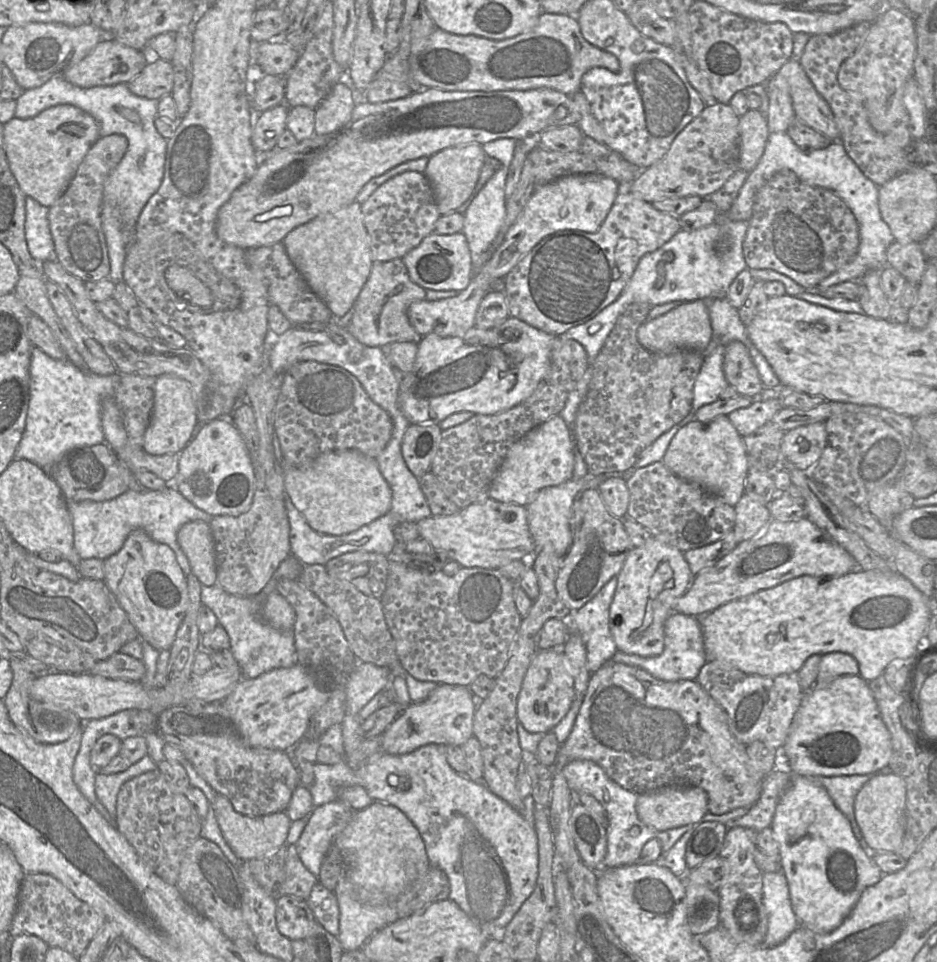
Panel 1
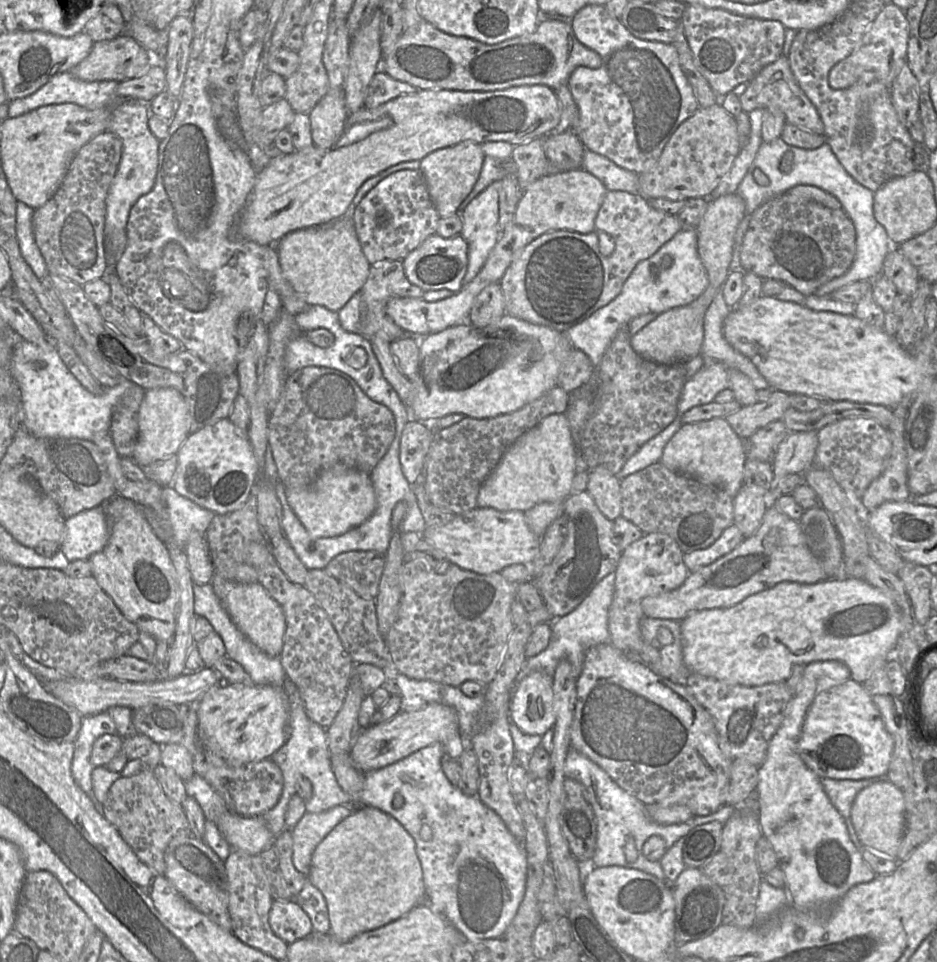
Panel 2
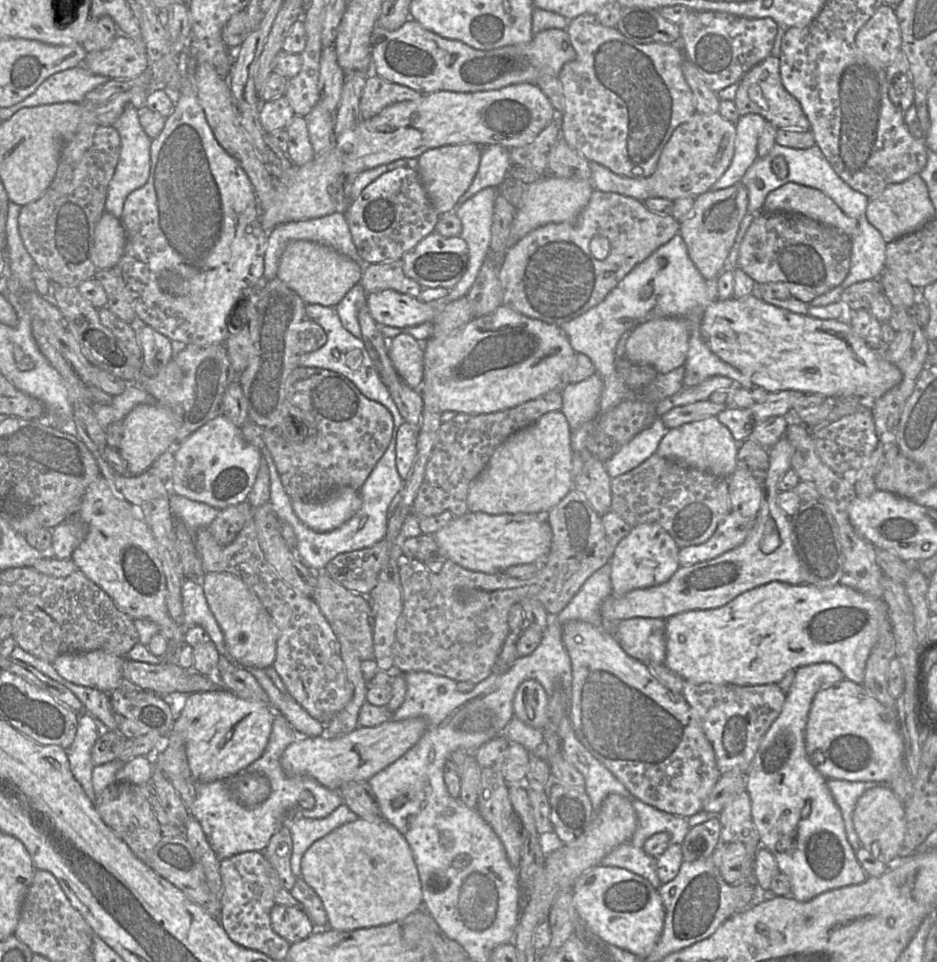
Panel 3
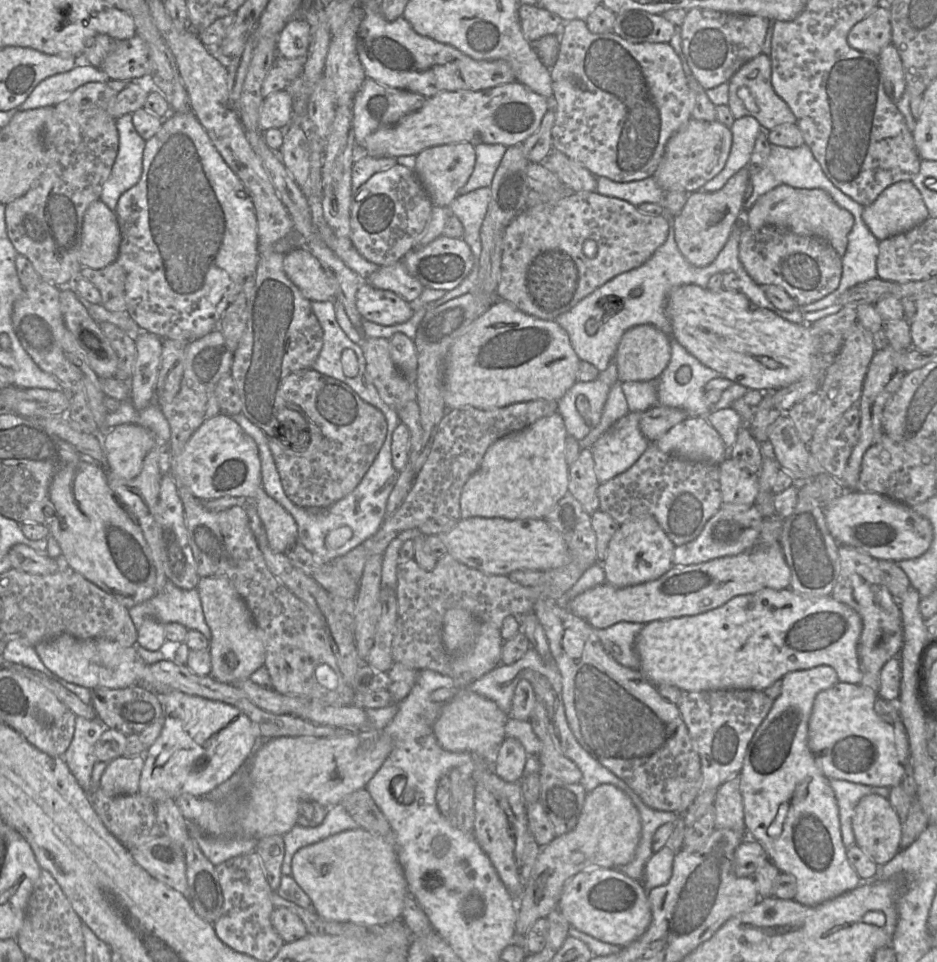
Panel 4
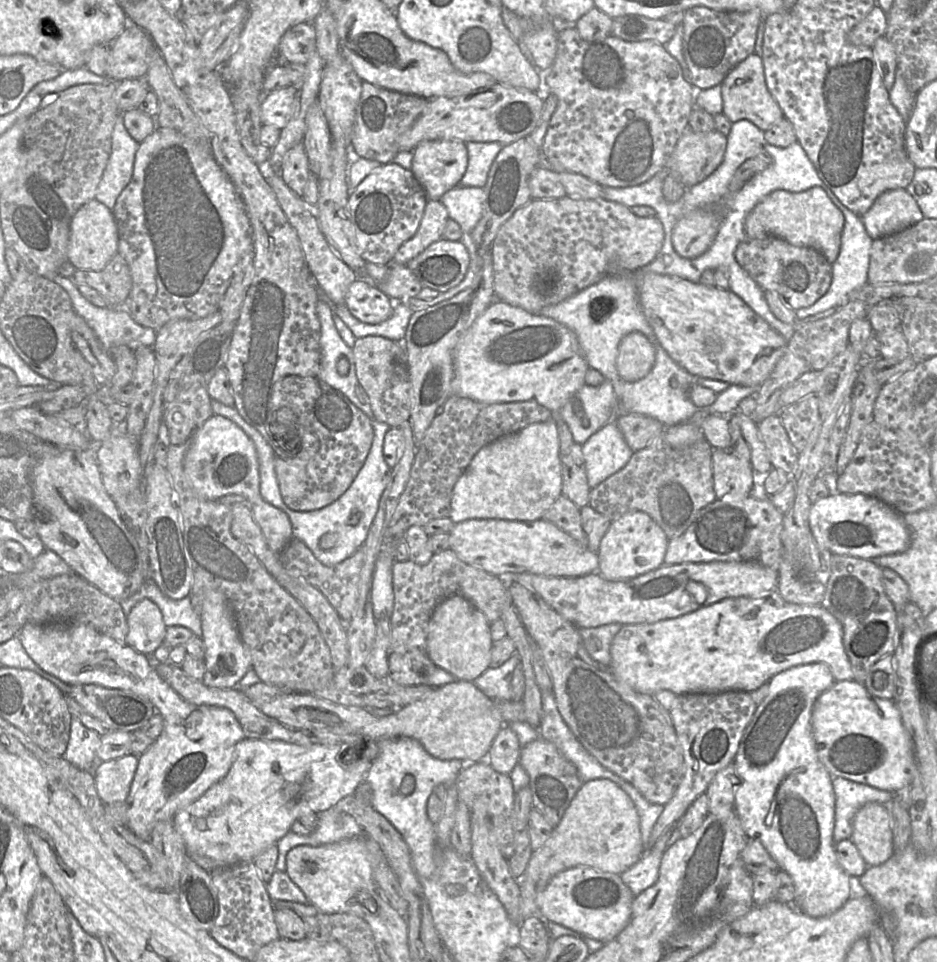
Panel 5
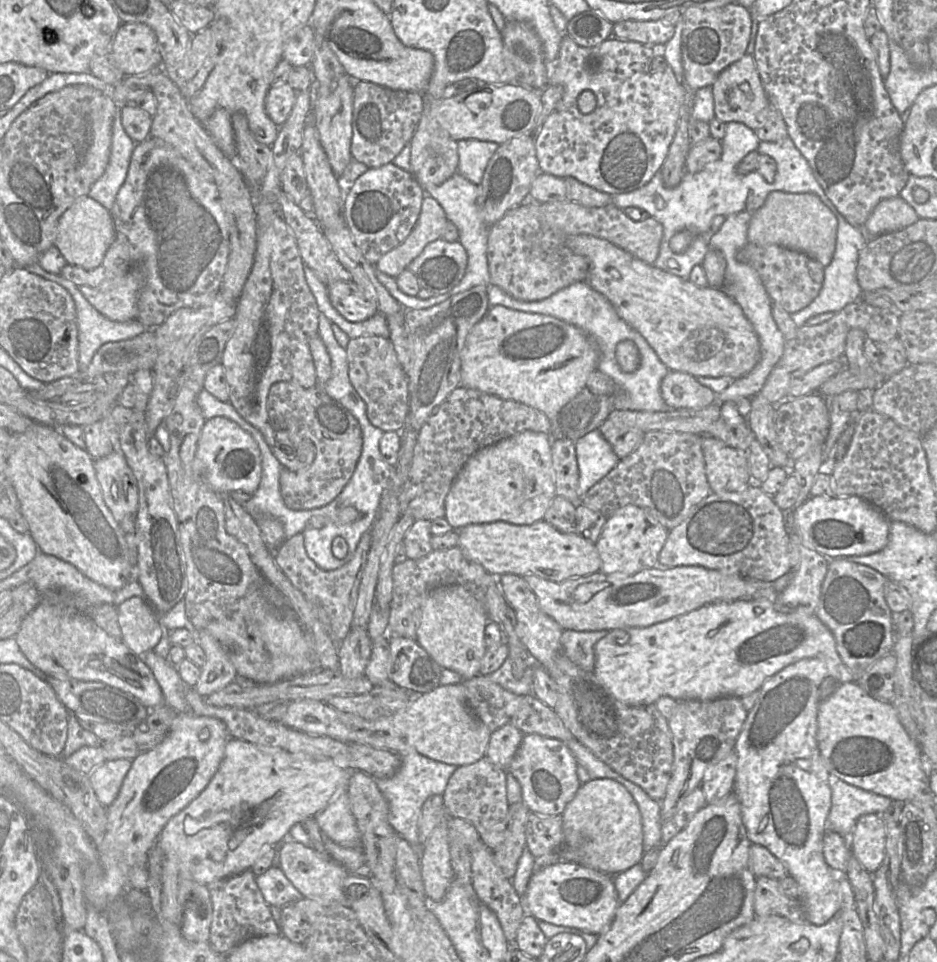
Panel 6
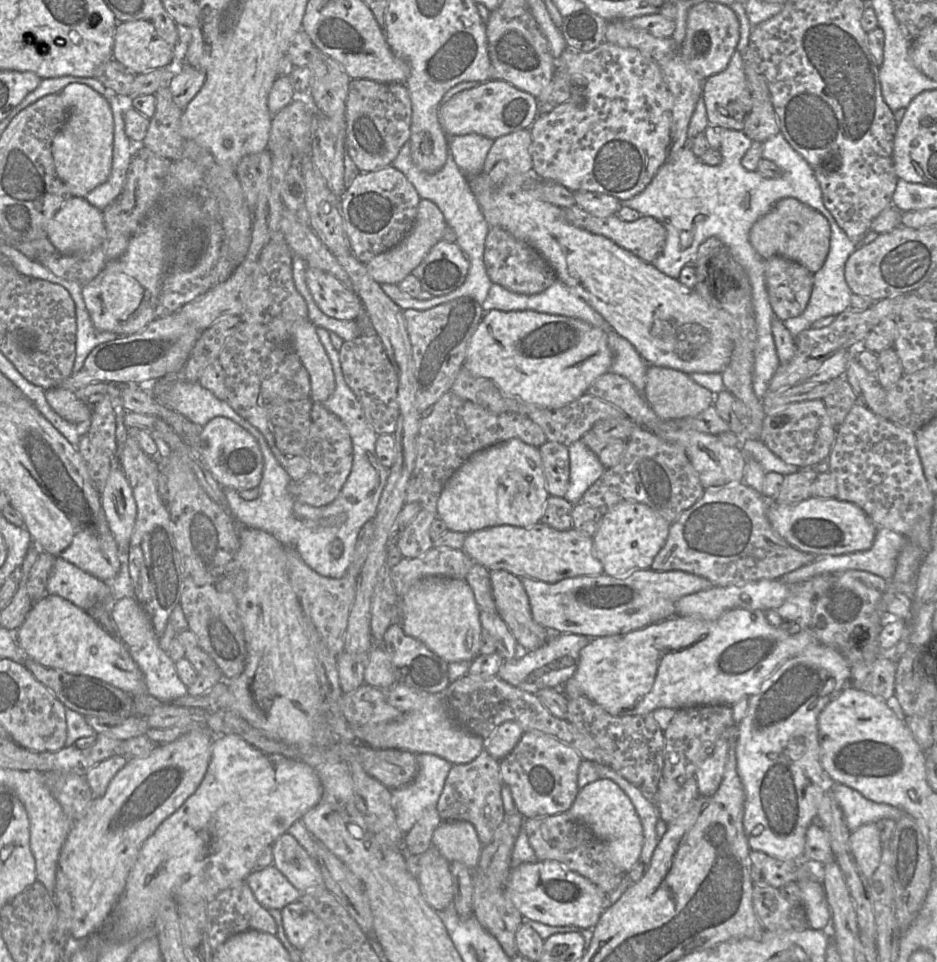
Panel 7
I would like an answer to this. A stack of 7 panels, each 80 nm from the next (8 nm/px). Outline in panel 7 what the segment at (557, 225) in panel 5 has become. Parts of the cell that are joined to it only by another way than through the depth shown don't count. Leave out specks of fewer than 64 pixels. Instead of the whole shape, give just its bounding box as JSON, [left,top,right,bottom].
[484,205,667,294]

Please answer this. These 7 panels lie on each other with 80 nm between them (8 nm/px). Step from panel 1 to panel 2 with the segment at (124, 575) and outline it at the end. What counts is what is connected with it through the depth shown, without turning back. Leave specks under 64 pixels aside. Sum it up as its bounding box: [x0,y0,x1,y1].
[88,493,178,642]

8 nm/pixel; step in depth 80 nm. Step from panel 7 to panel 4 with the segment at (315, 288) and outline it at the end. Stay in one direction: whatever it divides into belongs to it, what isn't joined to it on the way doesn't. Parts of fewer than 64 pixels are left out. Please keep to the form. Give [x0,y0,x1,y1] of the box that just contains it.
[356,281,414,326]

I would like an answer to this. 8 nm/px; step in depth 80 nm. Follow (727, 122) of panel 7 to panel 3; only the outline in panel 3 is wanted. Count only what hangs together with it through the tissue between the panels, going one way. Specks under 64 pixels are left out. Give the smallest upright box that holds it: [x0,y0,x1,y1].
[734,55,810,130]

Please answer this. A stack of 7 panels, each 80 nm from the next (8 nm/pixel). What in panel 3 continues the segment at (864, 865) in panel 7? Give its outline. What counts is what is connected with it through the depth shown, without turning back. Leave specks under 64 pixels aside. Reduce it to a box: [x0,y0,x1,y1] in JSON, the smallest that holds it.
[852,787,905,866]

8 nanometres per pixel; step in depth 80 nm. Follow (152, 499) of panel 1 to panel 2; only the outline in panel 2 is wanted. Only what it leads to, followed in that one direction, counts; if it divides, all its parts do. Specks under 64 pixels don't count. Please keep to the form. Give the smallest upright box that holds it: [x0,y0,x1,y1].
[59,481,216,561]

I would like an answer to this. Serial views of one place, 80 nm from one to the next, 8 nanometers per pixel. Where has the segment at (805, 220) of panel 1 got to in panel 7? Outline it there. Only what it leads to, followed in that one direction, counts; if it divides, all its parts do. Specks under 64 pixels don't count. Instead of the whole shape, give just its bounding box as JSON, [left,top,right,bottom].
[766,257,813,321]

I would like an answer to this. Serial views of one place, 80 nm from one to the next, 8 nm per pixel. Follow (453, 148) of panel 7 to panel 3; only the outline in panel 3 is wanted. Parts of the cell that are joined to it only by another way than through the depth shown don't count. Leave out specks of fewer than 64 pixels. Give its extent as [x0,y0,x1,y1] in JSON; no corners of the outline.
[456,145,512,208]

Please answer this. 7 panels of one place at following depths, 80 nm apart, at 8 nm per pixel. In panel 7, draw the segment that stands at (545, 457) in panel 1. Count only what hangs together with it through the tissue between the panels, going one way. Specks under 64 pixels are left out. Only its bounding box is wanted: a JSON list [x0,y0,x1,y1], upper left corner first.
[437,438,549,535]

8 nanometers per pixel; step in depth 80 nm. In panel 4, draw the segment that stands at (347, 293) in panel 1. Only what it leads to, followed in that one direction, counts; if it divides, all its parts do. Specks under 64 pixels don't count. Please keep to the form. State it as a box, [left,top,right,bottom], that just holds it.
[283,246,337,301]

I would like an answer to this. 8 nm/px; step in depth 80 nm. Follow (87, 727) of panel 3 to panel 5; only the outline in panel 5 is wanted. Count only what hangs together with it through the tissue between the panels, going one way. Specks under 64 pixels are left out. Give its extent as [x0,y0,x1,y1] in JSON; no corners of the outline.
[63,716,101,773]

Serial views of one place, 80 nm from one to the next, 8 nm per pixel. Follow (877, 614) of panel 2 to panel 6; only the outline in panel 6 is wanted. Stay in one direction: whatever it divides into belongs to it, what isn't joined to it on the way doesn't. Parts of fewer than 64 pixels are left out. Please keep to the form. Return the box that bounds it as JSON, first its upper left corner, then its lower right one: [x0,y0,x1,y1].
[593,598,856,707]

